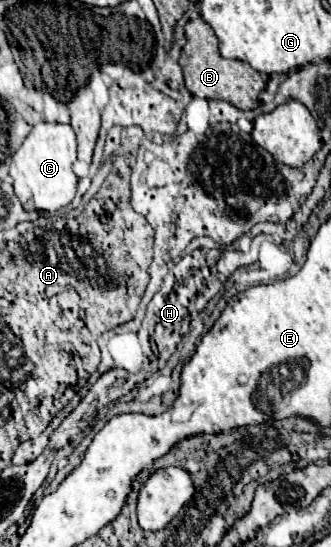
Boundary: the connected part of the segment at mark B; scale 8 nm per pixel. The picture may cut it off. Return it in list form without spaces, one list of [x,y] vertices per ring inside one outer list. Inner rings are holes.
[[[202,18],[190,20],[186,24],[186,46],[182,48],[180,64],[184,68],[186,88],[194,96],[206,98],[206,100],[224,100],[240,110],[258,108],[258,96],[266,88],[266,82],[256,70],[252,70],[250,64],[242,60],[222,58],[218,52],[218,38],[214,36],[214,30]],[[252,72],[254,72],[254,86],[252,86]]]

